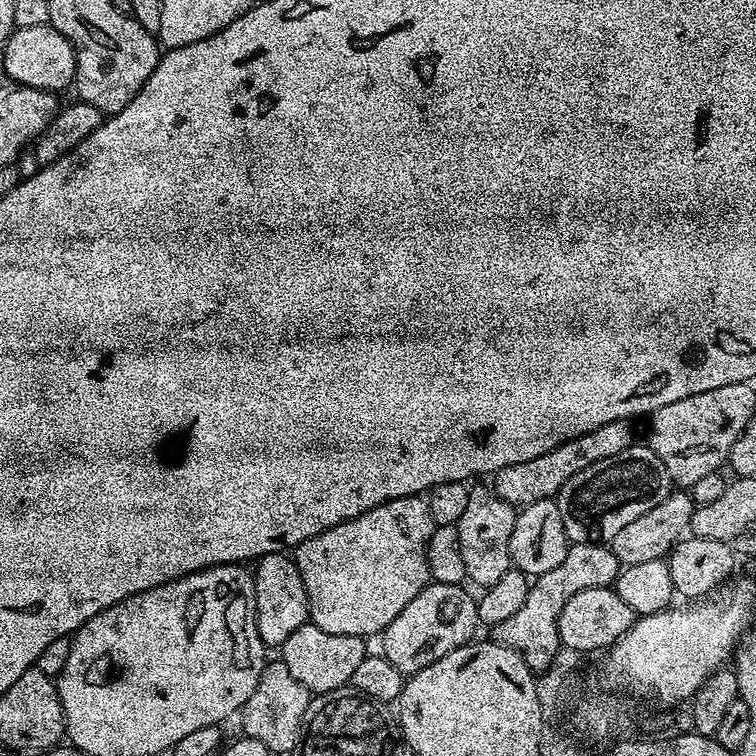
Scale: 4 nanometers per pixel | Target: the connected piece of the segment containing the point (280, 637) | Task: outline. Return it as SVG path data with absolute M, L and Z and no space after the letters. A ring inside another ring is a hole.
M275 552L261 556L259 560L255 561L254 594L256 595L256 625L265 649L280 649L286 642L286 638L290 638L290 634L294 634L294 630L298 630L298 626L309 623L306 586L302 586L302 574L298 574L298 566L291 555Z

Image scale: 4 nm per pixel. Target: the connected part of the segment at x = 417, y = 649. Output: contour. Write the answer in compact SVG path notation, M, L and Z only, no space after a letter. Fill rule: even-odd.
M430 582L403 608L402 614L398 614L398 618L394 618L394 622L390 622L390 626L386 626L382 633L384 639L382 655L388 659L390 666L398 666L398 670L405 674L426 670L426 666L438 662L438 658L446 658L450 650L462 647L475 637L472 635L480 624L479 614L476 612L477 601L466 589L467 587L458 584Z

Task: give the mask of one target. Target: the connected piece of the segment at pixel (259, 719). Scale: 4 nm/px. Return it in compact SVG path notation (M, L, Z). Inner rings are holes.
M269 659L258 678L258 686L254 686L254 694L250 694L250 698L244 703L243 735L262 742L262 746L270 746L270 750L277 754L295 753L302 734L302 722L306 718L306 710L312 698L313 693L306 686L302 686L302 682L294 678L294 674L290 674L283 660Z

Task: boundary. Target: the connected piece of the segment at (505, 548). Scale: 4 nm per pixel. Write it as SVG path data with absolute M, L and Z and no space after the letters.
M491 487L468 489L466 511L454 525L458 534L458 546L462 550L462 560L466 562L466 574L471 583L481 584L488 589L498 582L513 567L510 558L510 534L514 534L517 509L496 496Z

